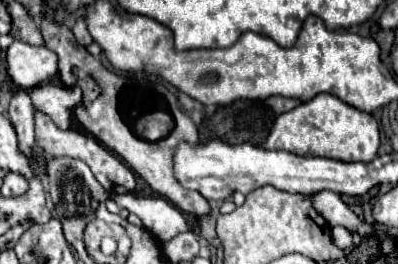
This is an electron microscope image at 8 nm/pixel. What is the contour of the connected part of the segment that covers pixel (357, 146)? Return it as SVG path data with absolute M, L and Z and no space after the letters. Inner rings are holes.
M319 93L311 101L277 115L265 139L265 149L283 149L295 155L317 155L341 161L371 161L379 149L379 129L373 115L343 103L335 95Z

